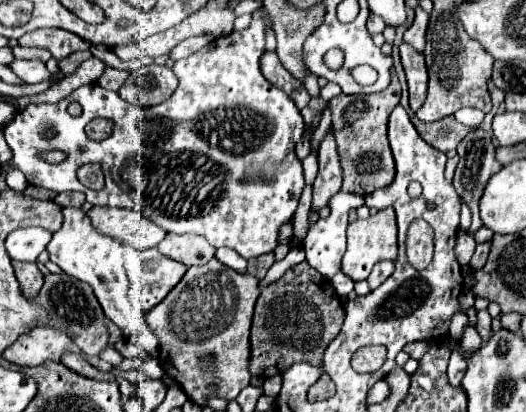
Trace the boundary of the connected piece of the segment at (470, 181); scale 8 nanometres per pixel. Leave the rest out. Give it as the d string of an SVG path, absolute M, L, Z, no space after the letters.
M472 129L458 145L458 155L460 163L454 173L454 189L462 197L462 201L470 207L472 211L472 231L482 227L482 219L478 215L478 201L482 197L482 191L488 183L488 179L502 169L502 165L496 161L494 153L494 141L492 133L484 129Z

